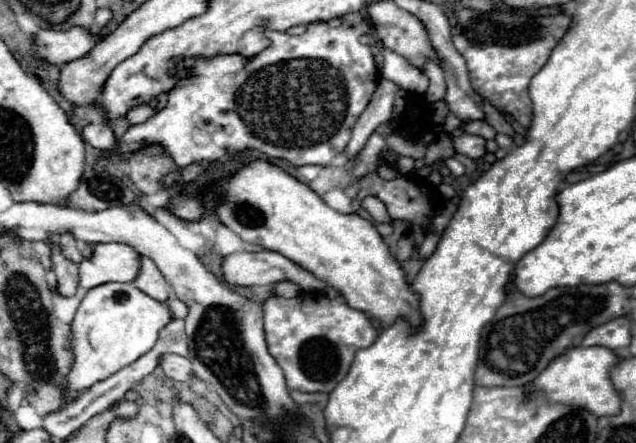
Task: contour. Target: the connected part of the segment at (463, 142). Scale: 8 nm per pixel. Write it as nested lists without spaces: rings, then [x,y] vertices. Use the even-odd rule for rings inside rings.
[[[462,133],[460,137],[452,137],[452,141],[454,141],[454,149],[462,155],[468,155],[470,159],[480,159],[486,153],[486,149],[484,149],[486,141],[482,137]]]

